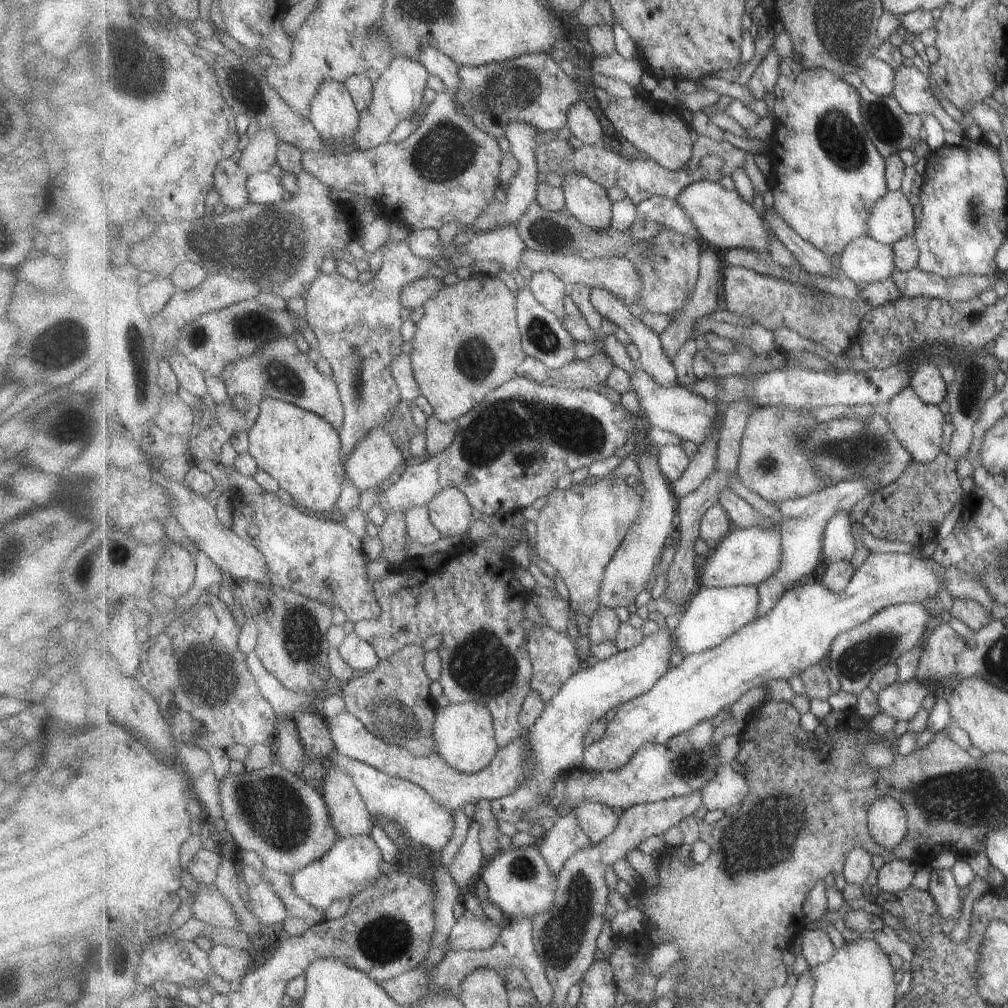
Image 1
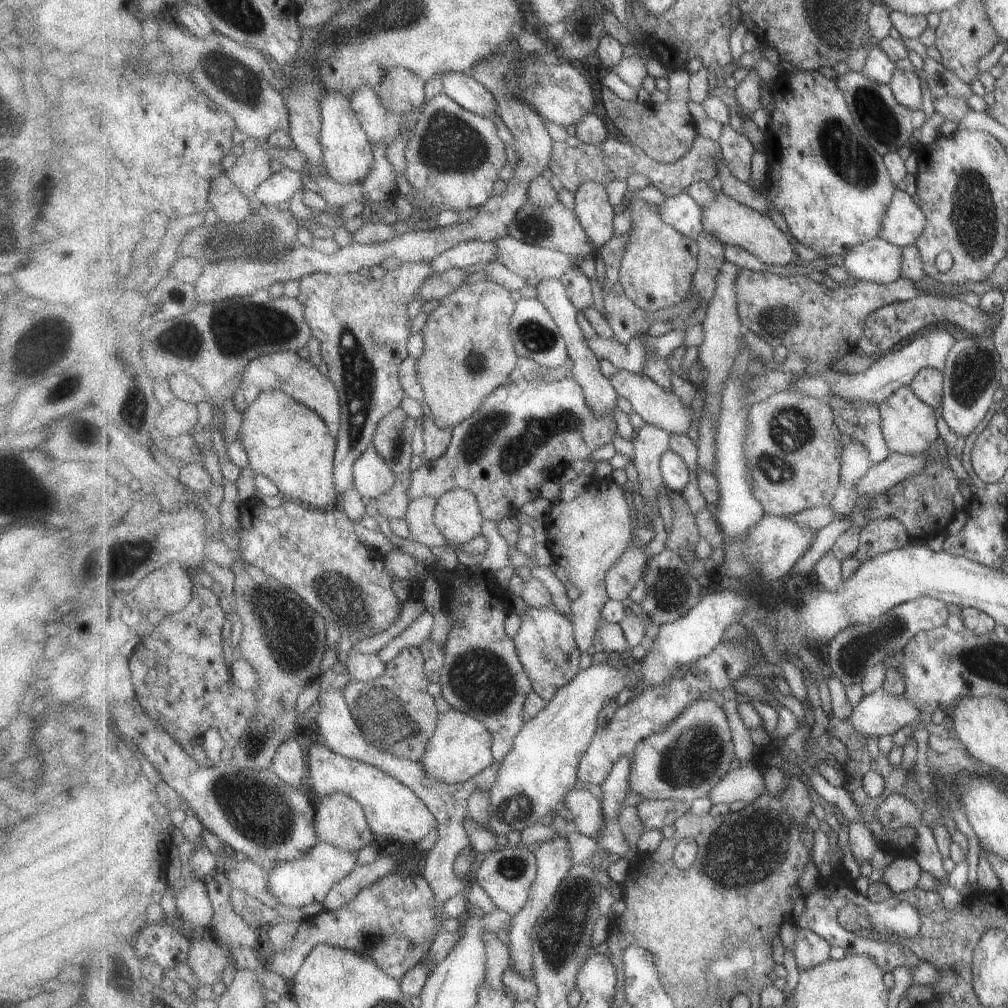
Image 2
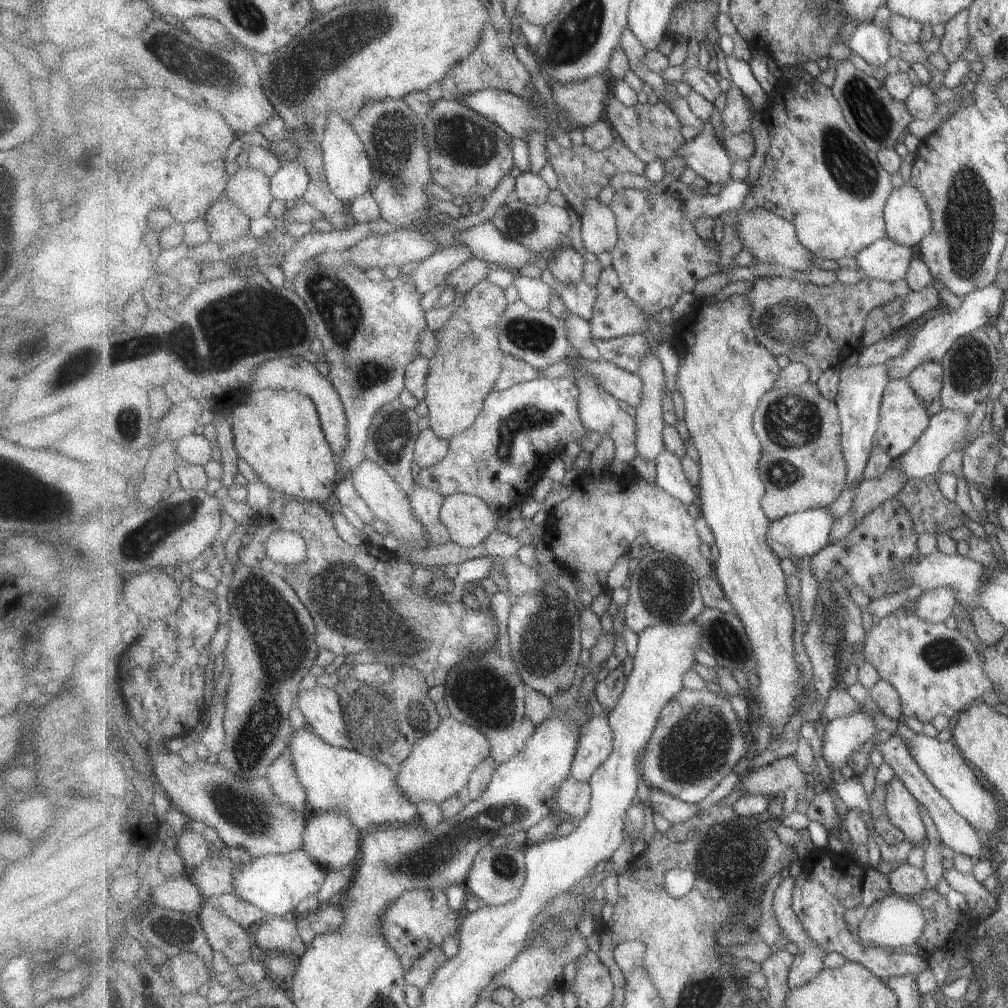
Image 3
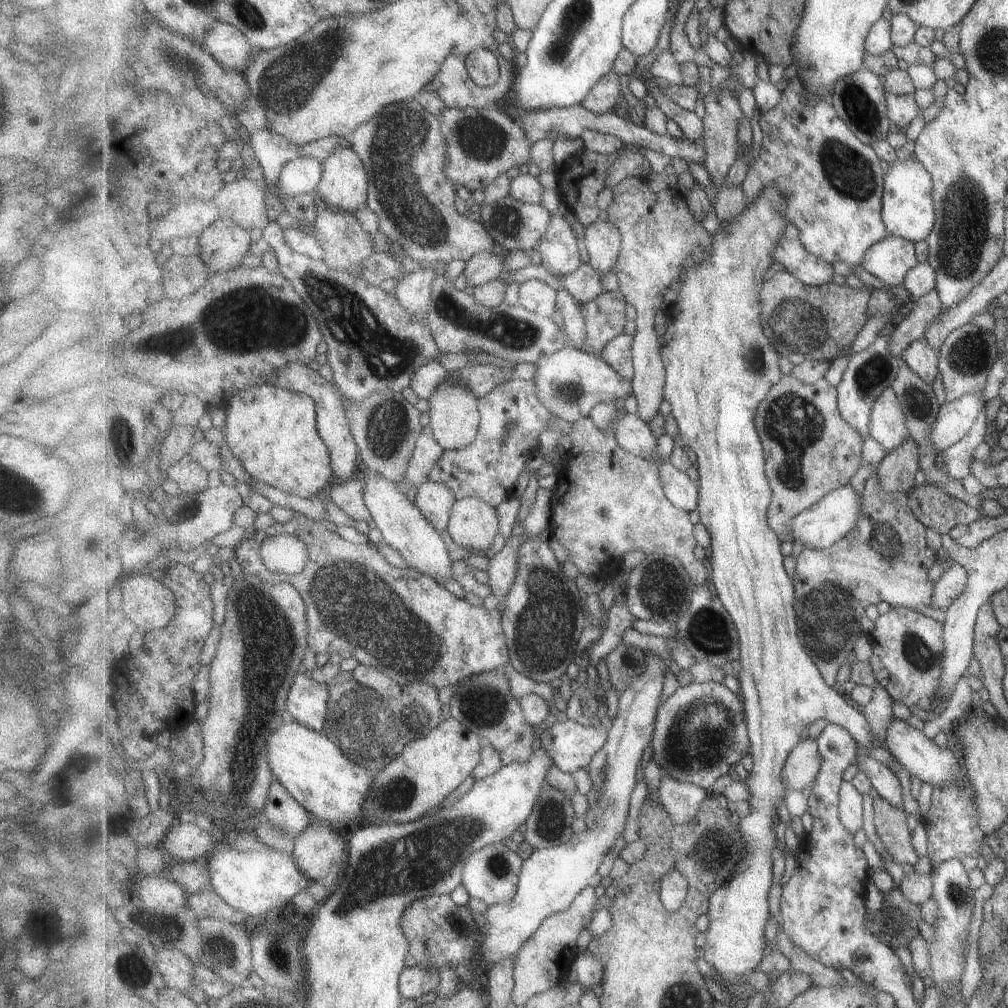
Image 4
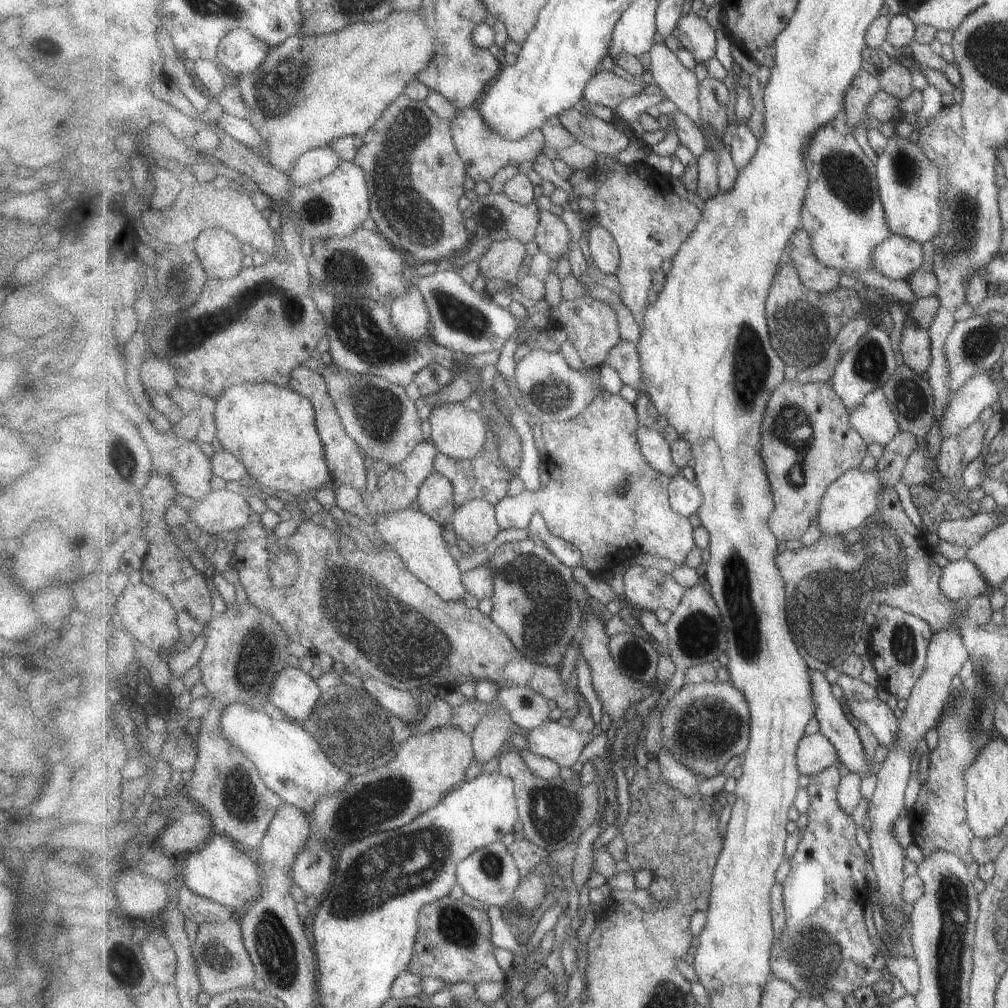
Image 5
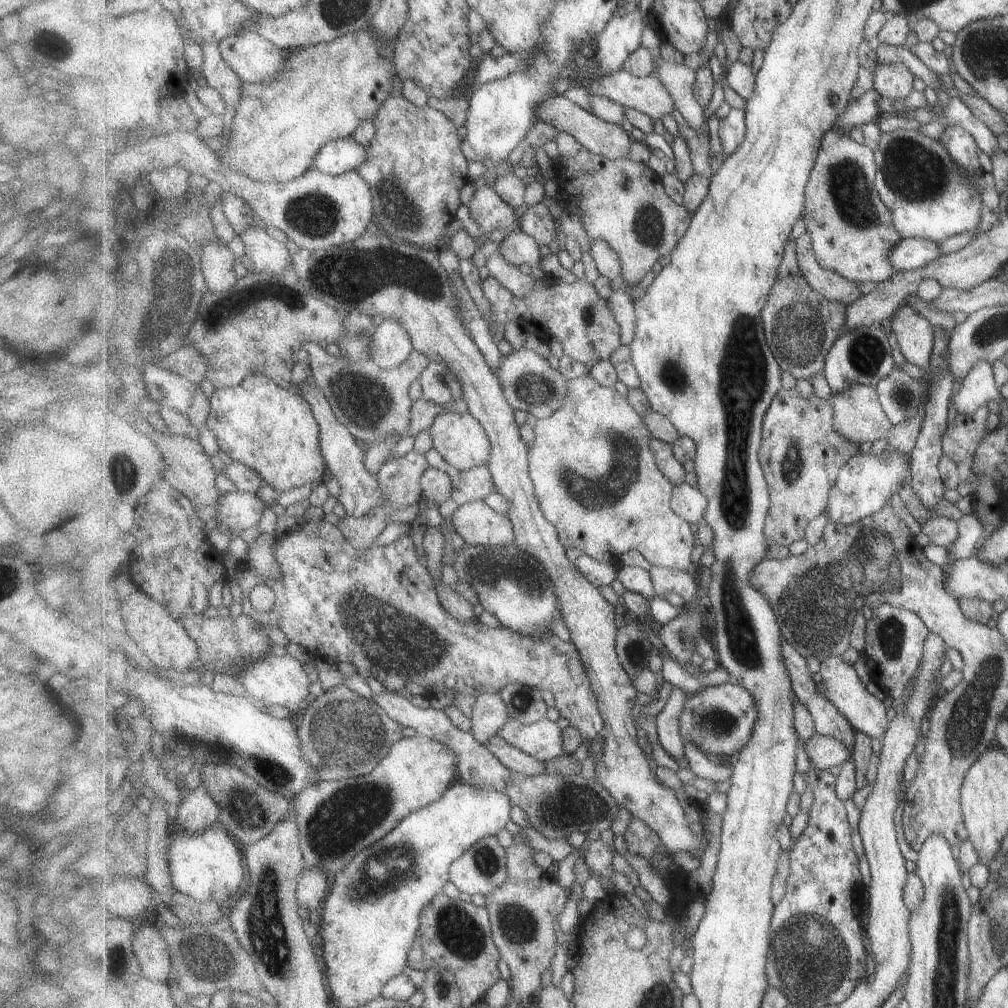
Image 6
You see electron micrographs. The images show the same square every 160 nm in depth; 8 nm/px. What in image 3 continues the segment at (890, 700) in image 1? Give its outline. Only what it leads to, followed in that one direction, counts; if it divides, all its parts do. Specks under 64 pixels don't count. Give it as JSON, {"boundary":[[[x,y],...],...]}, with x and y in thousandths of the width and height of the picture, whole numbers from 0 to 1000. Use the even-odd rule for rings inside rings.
{"boundary":[[[862,691],[854,706],[825,714],[819,720],[814,731],[815,750],[822,762],[836,762],[842,756],[842,750],[850,746],[860,734],[870,731],[874,724],[867,708],[875,706],[873,700]]]}

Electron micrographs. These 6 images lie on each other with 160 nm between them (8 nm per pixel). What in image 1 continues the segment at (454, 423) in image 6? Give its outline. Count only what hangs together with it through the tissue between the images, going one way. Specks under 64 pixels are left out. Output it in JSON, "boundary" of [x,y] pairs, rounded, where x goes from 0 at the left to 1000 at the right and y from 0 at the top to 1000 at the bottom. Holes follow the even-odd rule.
{"boundary":[[[473,271],[448,283],[441,283],[419,305],[420,313],[413,320],[409,341],[409,362],[419,393],[439,419],[455,416],[480,399],[487,389],[513,373],[512,367],[525,353],[519,343],[518,329],[513,321],[513,295],[493,274]]]}

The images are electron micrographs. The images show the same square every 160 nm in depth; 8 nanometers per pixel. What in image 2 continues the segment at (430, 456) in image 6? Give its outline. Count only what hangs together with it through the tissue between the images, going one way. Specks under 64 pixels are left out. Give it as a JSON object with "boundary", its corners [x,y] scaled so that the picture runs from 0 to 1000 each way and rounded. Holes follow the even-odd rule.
{"boundary":[[[563,374],[561,376],[549,378],[548,380],[544,380],[543,378],[526,378],[523,376],[510,380],[503,379],[495,385],[492,385],[492,387],[489,388],[479,400],[477,400],[474,407],[464,416],[459,417],[458,420],[455,420],[452,424],[448,425],[448,438],[446,438],[443,448],[441,448],[439,452],[430,455],[429,457],[420,457],[419,461],[409,468],[404,490],[408,497],[419,492],[427,492],[437,495],[438,491],[440,491],[442,488],[448,487],[452,484],[458,484],[471,490],[474,500],[476,501],[476,507],[481,514],[490,517],[501,516],[506,513],[516,514],[515,504],[521,502],[521,500],[527,498],[527,496],[531,497],[531,494],[537,490],[537,486],[533,486],[533,484],[537,484],[537,478],[543,476],[545,470],[549,470],[549,466],[559,466],[561,460],[566,460],[570,454],[576,454],[579,458],[582,457],[586,454],[586,450],[588,450],[592,444],[604,440],[610,433],[614,433],[612,431],[612,419],[610,419],[610,415],[596,412],[592,414],[583,400],[579,385],[568,374]]]}

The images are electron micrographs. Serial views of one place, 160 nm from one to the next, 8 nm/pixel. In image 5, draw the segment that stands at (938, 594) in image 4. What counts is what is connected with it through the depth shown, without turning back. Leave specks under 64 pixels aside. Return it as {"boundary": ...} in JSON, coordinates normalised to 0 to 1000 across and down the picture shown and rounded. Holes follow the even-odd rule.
{"boundary":[[[955,555],[941,558],[935,565],[933,583],[940,593],[953,596],[969,589],[977,590],[980,587],[980,577],[965,558]]]}

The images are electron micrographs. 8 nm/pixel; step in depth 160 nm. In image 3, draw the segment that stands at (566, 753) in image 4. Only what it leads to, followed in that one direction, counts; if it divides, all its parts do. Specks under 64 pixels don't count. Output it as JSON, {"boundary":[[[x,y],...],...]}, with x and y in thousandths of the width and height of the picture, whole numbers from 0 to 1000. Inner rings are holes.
{"boundary":[[[603,709],[588,710],[586,714],[575,721],[577,726],[575,742],[567,760],[566,770],[576,776],[584,777],[594,761],[607,749],[610,730]]]}

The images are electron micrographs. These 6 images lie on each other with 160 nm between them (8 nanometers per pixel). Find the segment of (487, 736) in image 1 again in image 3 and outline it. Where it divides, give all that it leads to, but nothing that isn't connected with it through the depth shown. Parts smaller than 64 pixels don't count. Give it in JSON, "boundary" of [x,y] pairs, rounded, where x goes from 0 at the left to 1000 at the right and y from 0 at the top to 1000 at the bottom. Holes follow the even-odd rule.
{"boundary":[[[446,710],[440,712],[432,725],[410,741],[409,748],[397,758],[393,773],[411,797],[427,794],[438,798],[450,794],[464,779],[469,765],[487,750],[488,738],[480,726]]]}

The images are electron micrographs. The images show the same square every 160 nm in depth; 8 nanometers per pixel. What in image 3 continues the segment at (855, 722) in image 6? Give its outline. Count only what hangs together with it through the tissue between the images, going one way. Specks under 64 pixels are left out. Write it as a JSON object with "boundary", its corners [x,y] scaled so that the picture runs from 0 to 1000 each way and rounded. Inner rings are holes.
{"boundary":[[[916,727],[910,728],[900,735],[900,738],[903,740],[903,747],[910,758],[918,765],[920,772],[943,796],[945,802],[955,812],[958,812],[969,824],[980,825],[984,831],[988,826],[991,826],[993,810],[989,806],[993,806],[993,800],[985,792],[985,788],[973,778],[967,764],[959,756],[955,756],[955,747],[949,741],[947,742],[941,735],[934,736],[929,731],[921,731]]]}

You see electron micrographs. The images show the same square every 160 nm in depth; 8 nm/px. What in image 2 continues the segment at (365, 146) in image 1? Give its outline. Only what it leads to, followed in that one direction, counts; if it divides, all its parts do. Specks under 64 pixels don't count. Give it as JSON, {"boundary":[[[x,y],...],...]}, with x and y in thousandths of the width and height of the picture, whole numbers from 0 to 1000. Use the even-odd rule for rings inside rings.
{"boundary":[[[391,67],[372,88],[382,107],[399,114],[418,109],[424,101],[422,80],[410,68]]]}

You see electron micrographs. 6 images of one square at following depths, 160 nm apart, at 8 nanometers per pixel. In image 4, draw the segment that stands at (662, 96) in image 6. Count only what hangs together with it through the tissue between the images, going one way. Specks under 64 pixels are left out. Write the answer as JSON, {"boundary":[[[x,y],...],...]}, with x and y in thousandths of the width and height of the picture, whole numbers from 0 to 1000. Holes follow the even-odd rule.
{"boundary":[[[606,70],[584,90],[575,104],[590,113],[603,112],[614,104],[617,97],[614,74]]]}

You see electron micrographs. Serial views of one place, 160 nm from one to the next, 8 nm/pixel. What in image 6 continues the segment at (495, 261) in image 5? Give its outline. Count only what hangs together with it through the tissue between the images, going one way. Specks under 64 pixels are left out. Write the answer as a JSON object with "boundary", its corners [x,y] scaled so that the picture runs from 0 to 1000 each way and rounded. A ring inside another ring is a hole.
{"boundary":[[[517,227],[505,231],[496,241],[494,250],[497,251],[501,258],[509,264],[523,262],[528,265],[529,274],[535,278],[543,272],[535,267],[535,256],[538,252],[534,240]]]}

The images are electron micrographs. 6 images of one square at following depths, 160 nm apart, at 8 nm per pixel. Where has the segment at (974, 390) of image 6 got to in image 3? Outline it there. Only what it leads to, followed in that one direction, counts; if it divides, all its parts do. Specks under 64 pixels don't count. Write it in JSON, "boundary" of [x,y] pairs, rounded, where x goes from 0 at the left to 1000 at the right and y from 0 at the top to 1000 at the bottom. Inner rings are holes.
{"boundary":[[[935,406],[925,413],[921,427],[914,432],[914,435],[897,451],[885,458],[885,464],[896,467],[901,475],[915,475],[930,471],[936,456],[947,446],[949,438],[955,438],[957,436],[959,423],[961,423],[961,415],[956,409]]]}

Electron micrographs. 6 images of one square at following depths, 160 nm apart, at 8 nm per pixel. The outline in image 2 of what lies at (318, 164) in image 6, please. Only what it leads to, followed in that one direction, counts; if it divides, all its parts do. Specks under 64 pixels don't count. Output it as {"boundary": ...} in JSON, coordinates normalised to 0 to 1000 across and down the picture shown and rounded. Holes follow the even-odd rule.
{"boundary":[[[281,166],[277,171],[272,171],[269,177],[257,184],[253,197],[261,203],[274,203],[289,198],[291,192],[302,188],[302,172]]]}

